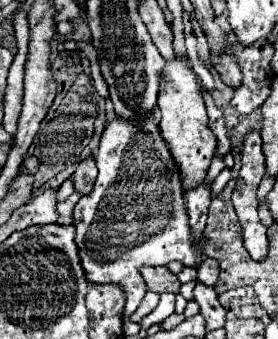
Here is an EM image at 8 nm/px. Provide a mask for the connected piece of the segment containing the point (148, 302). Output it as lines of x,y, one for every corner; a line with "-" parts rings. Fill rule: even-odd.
147,293
145,297
143,297
143,301
141,301
141,305
137,307
137,311
131,315
131,321
135,321
135,323
139,323
147,313
151,313
153,309
155,309
155,305
157,305
157,301
159,301
159,295
157,293

